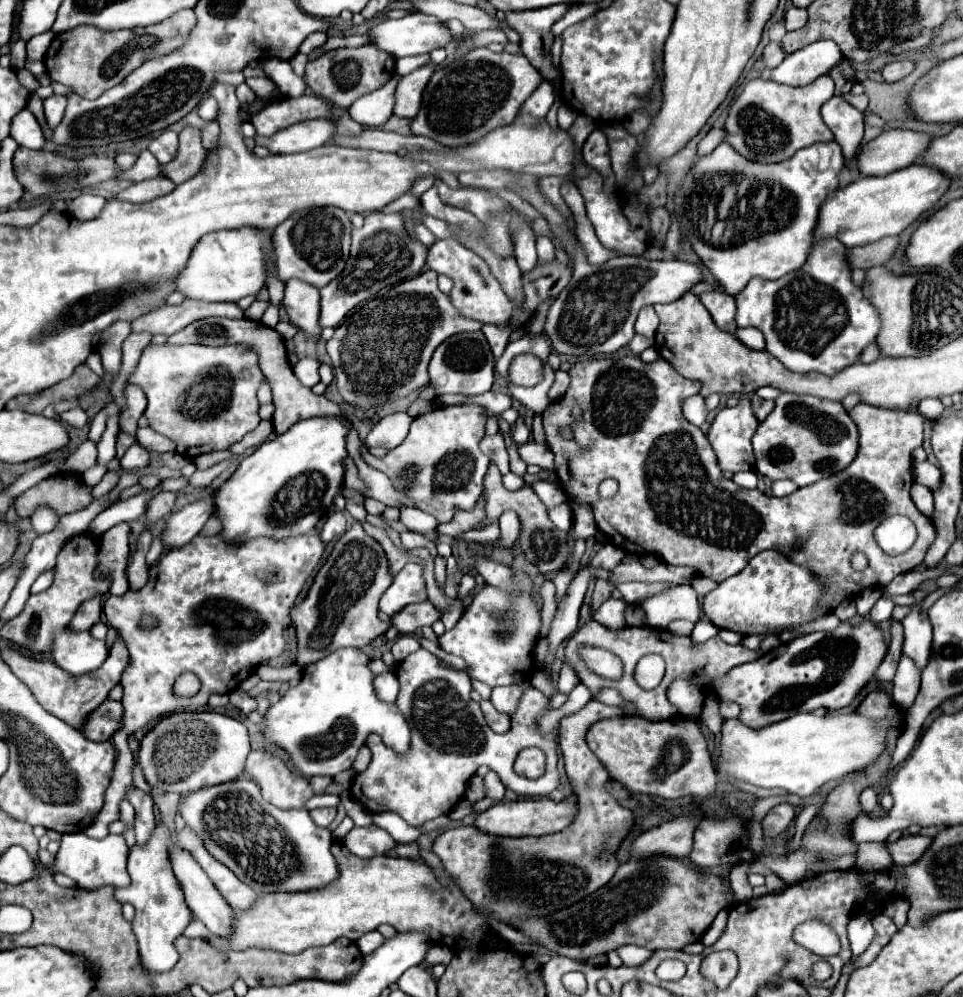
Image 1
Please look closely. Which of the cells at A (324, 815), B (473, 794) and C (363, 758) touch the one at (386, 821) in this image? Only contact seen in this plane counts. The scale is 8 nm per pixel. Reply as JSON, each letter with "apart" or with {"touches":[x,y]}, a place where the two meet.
{"A":"apart","B":"apart","C":"apart"}

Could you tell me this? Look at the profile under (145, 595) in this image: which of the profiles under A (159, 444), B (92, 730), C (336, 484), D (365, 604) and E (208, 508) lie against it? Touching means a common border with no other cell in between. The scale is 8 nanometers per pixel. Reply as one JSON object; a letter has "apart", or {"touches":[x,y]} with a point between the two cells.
{"A":"apart","B":{"touches":[123,709]},"C":{"touches":[264,535]},"D":{"touches":[291,611]},"E":{"touches":[183,544]}}

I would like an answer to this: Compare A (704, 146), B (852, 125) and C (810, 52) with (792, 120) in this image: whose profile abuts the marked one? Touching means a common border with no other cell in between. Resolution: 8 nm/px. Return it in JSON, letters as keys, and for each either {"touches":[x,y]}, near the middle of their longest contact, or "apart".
{"A":{"touches":[724,132]},"B":{"touches":[823,120]},"C":{"touches":[795,86]}}

